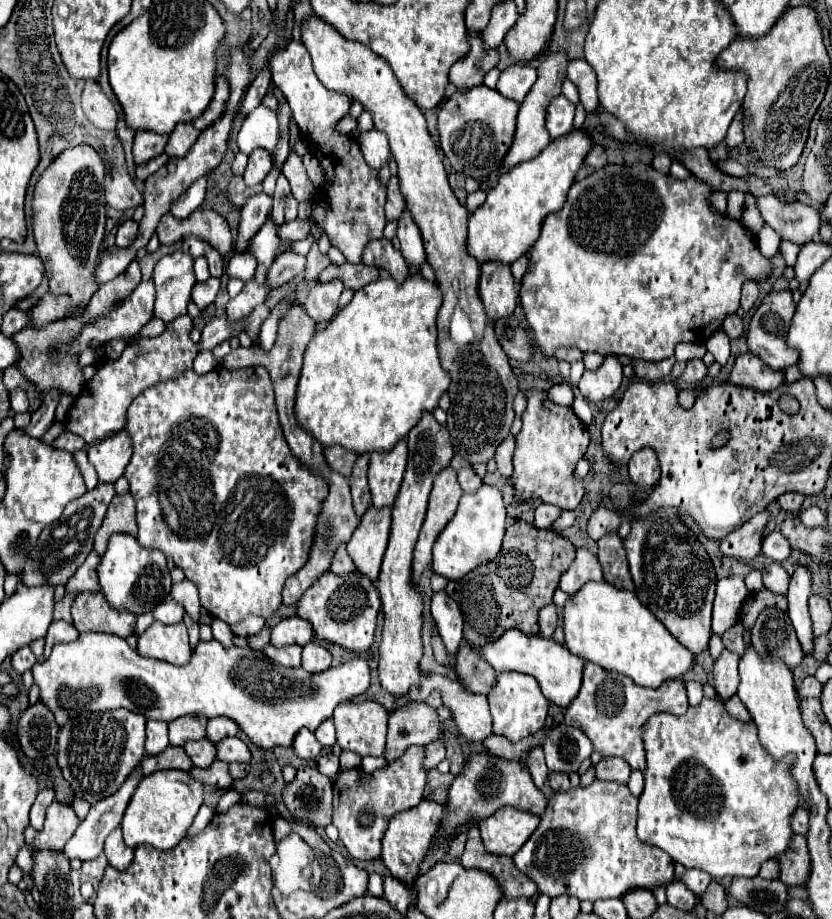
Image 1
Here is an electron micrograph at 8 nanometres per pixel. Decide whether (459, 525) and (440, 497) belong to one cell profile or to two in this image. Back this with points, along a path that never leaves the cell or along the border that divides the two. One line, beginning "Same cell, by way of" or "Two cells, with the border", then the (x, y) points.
Two cells, with the border (430, 567), (433, 545), (437, 542), (439, 533), (444, 531), (447, 523), (455, 516), (455, 511), (457, 511), (459, 501), (464, 493)

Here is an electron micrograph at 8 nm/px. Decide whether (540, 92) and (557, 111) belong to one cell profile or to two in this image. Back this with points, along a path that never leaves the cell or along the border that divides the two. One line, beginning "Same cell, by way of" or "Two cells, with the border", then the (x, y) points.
Two cells, with the border (552, 140), (545, 127), (546, 112), (551, 101), (561, 94)

